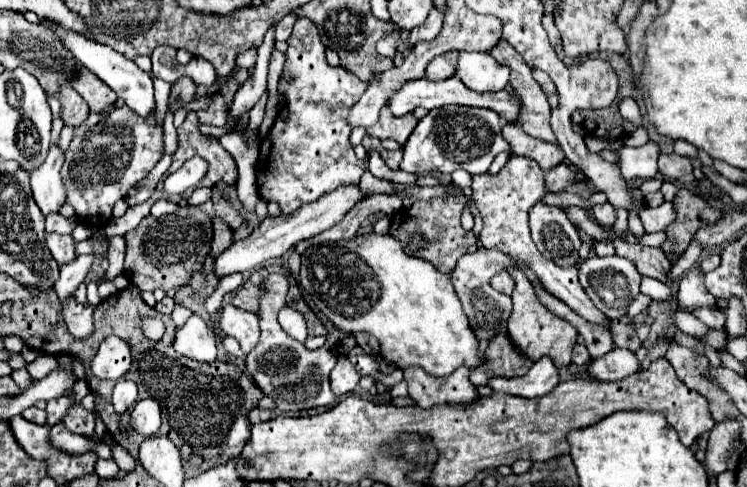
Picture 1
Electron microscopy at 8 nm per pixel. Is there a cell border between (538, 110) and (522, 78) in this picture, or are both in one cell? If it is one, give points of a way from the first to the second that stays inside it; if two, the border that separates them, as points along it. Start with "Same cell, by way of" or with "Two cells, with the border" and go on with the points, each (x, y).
Same cell, by way of (528, 95)

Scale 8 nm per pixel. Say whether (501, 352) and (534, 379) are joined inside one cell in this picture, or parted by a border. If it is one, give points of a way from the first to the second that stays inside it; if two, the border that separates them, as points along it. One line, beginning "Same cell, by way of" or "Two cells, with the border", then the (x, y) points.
Two cells, with the border (489, 385), (490, 379), (493, 379), (494, 377), (512, 378), (521, 377), (522, 375), (525, 375), (530, 370), (530, 367), (533, 365), (533, 362)

